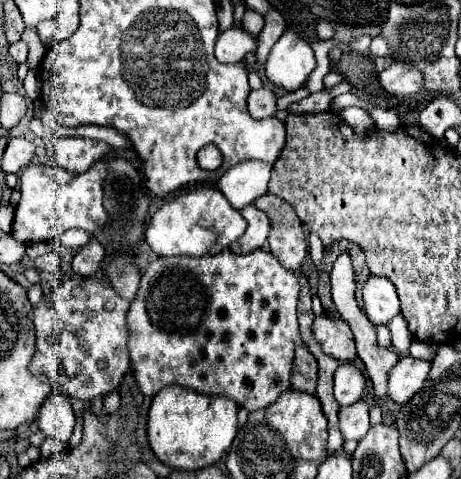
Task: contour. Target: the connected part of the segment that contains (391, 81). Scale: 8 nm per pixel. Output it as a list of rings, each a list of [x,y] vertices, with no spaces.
[[[392,63],[378,75],[378,79],[382,89],[386,89],[390,95],[398,99],[416,95],[424,83],[422,71],[410,63]]]

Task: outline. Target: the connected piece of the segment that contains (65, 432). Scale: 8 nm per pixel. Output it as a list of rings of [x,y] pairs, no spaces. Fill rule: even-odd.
[[[52,393],[38,409],[36,423],[38,429],[46,433],[46,437],[54,437],[62,445],[68,445],[68,439],[72,437],[74,429],[74,411],[68,397]]]

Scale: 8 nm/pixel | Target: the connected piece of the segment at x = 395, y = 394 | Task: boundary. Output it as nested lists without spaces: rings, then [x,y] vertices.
[[[402,357],[390,373],[388,395],[396,403],[408,403],[426,383],[430,373],[430,361],[416,357]]]

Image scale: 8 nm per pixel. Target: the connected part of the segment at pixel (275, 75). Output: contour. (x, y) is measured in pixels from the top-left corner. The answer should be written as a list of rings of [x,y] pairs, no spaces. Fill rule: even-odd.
[[[284,31],[266,61],[266,77],[286,91],[296,91],[306,85],[314,69],[316,57],[312,47],[294,31]]]

